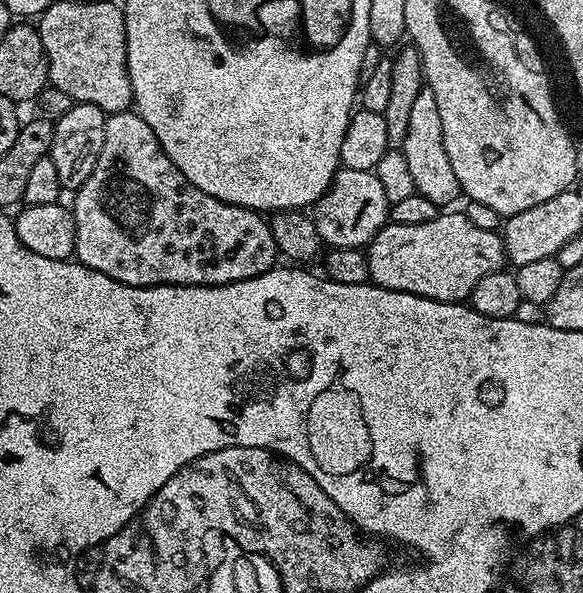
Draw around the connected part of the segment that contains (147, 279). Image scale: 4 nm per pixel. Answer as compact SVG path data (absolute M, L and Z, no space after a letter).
M137 111L111 113L107 116L104 127L104 147L100 147L100 159L96 159L96 167L92 171L92 175L88 175L88 179L77 189L73 197L72 212L76 223L74 257L78 264L87 265L92 271L100 271L104 275L108 275L120 283L128 283L132 287L144 287L145 285L227 285L233 281L243 281L244 279L252 279L256 275L264 275L269 269L275 268L277 261L274 260L279 260L280 257L276 243L272 239L269 220L254 209L236 207L224 203L220 199L212 199L212 195L204 195L204 191L200 191L200 187L188 183L188 179L184 179L180 167L176 167L176 163L172 163L172 159L168 159L168 155L160 147L152 127L148 127L148 123L144 123L144 119Z

